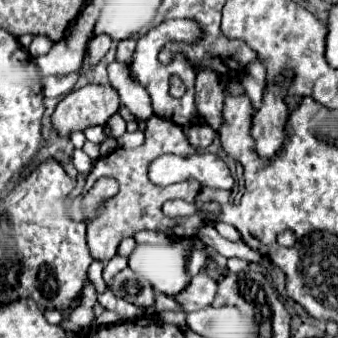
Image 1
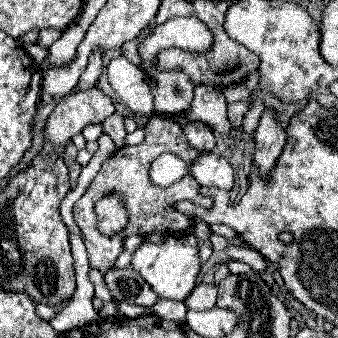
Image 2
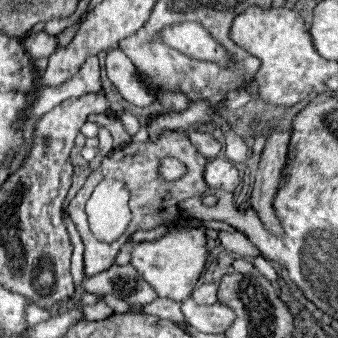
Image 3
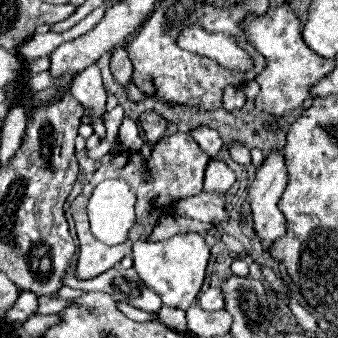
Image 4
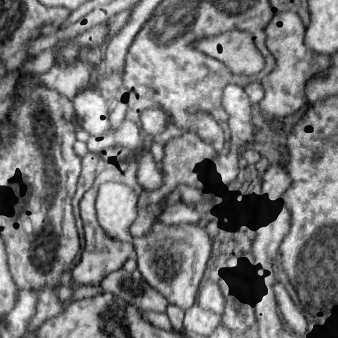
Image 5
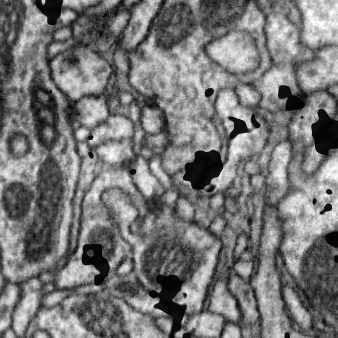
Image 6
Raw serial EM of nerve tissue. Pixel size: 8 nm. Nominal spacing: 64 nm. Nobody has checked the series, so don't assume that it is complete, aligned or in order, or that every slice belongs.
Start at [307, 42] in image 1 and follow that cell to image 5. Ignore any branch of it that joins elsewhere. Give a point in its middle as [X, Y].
[284, 88]

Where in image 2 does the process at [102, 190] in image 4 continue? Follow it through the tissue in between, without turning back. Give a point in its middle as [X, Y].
[113, 217]

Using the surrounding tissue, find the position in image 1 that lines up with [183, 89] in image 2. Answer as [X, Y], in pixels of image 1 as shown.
[183, 89]

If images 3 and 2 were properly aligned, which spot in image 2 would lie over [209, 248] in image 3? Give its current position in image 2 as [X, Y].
[205, 251]

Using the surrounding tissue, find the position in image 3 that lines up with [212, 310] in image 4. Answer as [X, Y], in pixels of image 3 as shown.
[210, 305]

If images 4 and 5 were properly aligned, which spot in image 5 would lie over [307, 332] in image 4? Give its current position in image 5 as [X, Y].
[300, 335]

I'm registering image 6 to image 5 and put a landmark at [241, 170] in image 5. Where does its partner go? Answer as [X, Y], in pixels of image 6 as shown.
[238, 176]

